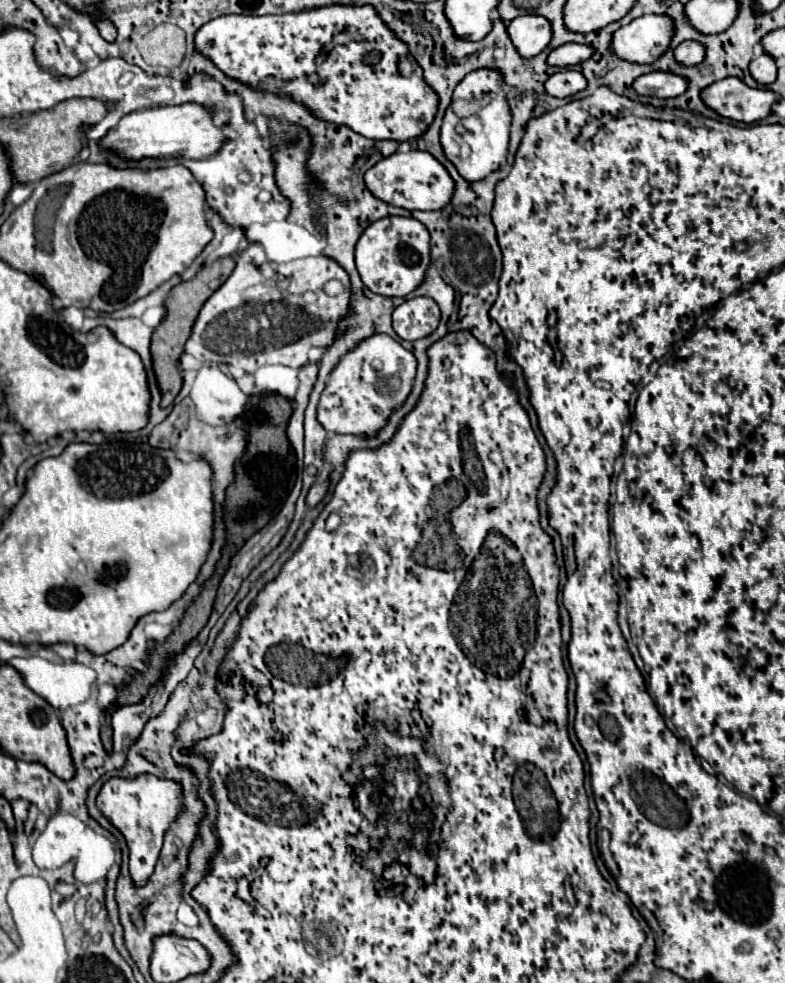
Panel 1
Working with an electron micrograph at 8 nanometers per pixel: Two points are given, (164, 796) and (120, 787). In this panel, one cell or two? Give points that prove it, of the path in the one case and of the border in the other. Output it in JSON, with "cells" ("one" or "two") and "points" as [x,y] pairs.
{"cells":"one","points":[[144,792]]}

